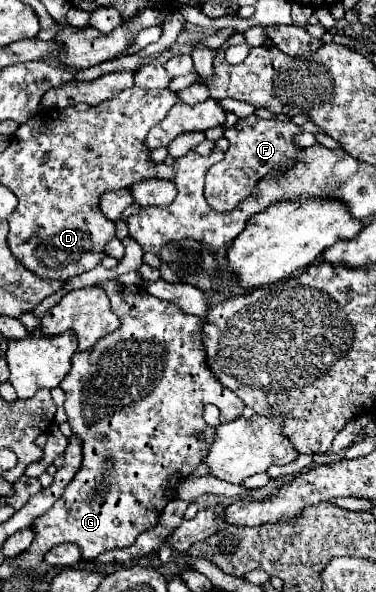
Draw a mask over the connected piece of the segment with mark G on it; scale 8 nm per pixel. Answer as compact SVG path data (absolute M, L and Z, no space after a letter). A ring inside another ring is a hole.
M104 281L100 283L106 291L106 295L110 297L110 303L112 303L112 311L120 317L120 327L114 331L114 333L108 333L108 337L104 337L102 341L98 341L92 351L78 351L74 353L72 357L72 369L68 373L68 377L60 383L60 387L64 389L66 393L66 403L64 403L64 409L66 409L66 415L68 415L68 423L72 427L72 433L82 441L82 467L80 471L74 475L74 479L66 485L62 497L48 509L48 513L44 513L40 519L34 521L34 531L36 531L36 537L32 541L32 547L18 557L18 563L20 563L20 569L36 569L40 567L42 563L42 557L46 551L50 551L52 547L60 545L60 543L76 543L80 549L82 549L82 559L94 559L96 555L108 551L108 549L122 549L122 547L130 547L136 537L152 527L158 525L158 519L164 511L164 507L176 499L176 483L180 479L184 479L186 475L192 475L194 469L204 461L204 457L208 455L208 449L210 445L214 443L214 435L216 435L216 429L214 427L208 427L206 421L202 419L202 409L206 403L214 403L218 409L220 409L220 421L222 423L228 423L228 421L234 421L236 417L242 415L242 409L244 409L244 403L230 391L226 389L214 375L212 371L208 369L208 363L206 363L206 347L204 347L204 341L202 341L202 321L200 317L192 317L192 315L186 315L184 311L180 311L176 305L168 303L168 301L162 301L154 295L150 295L144 287L126 287L126 285L120 285L120 283L114 283L114 281ZM196 431L202 431L206 435L206 443L198 443L198 439L194 437Z

